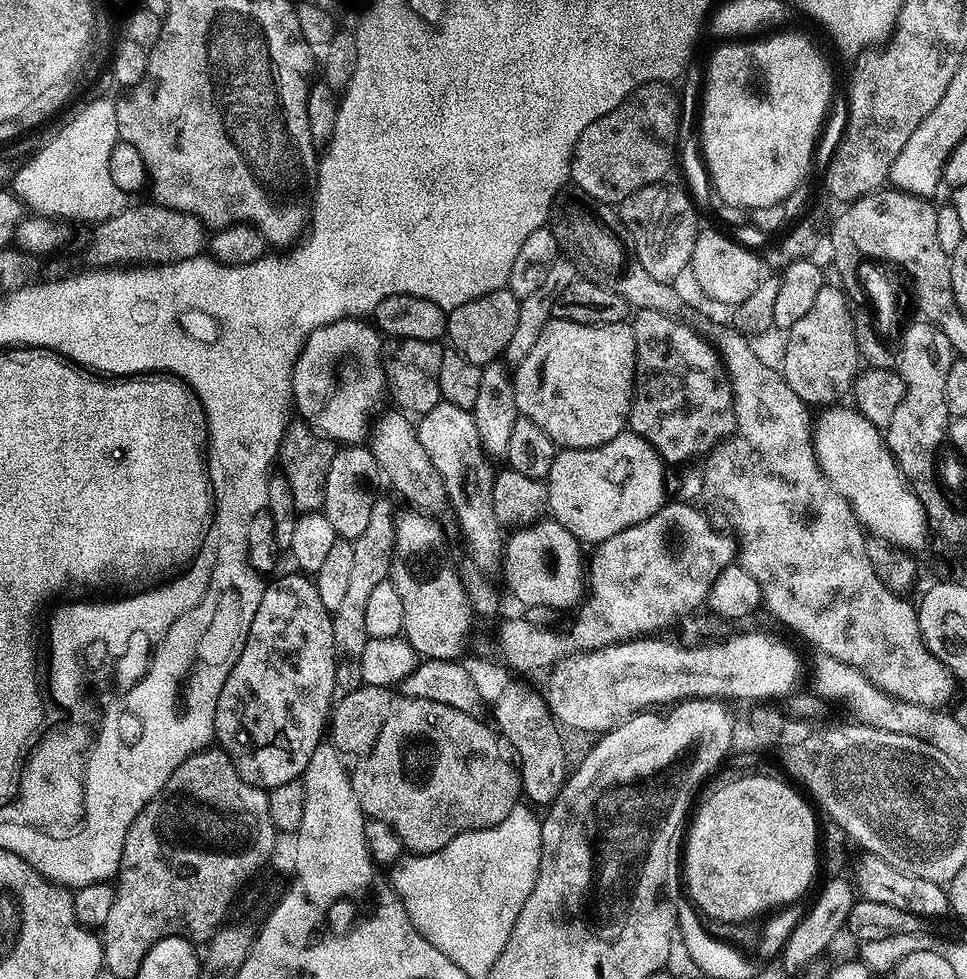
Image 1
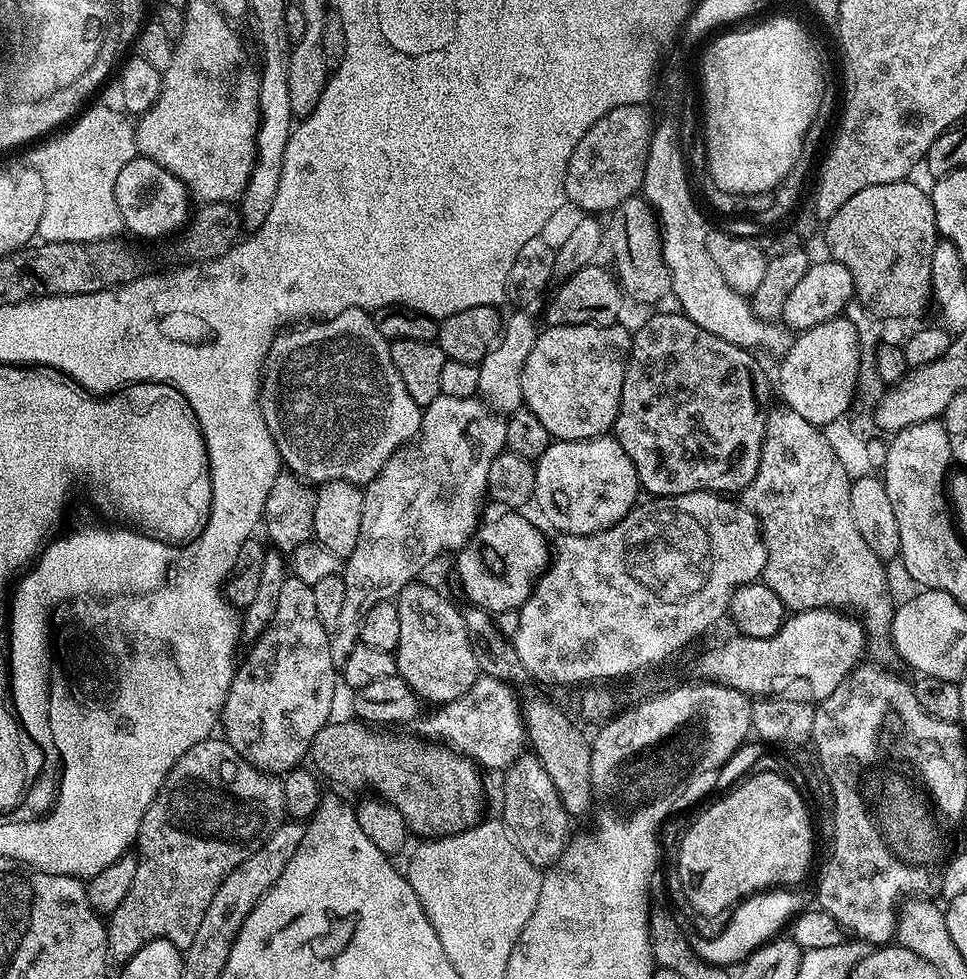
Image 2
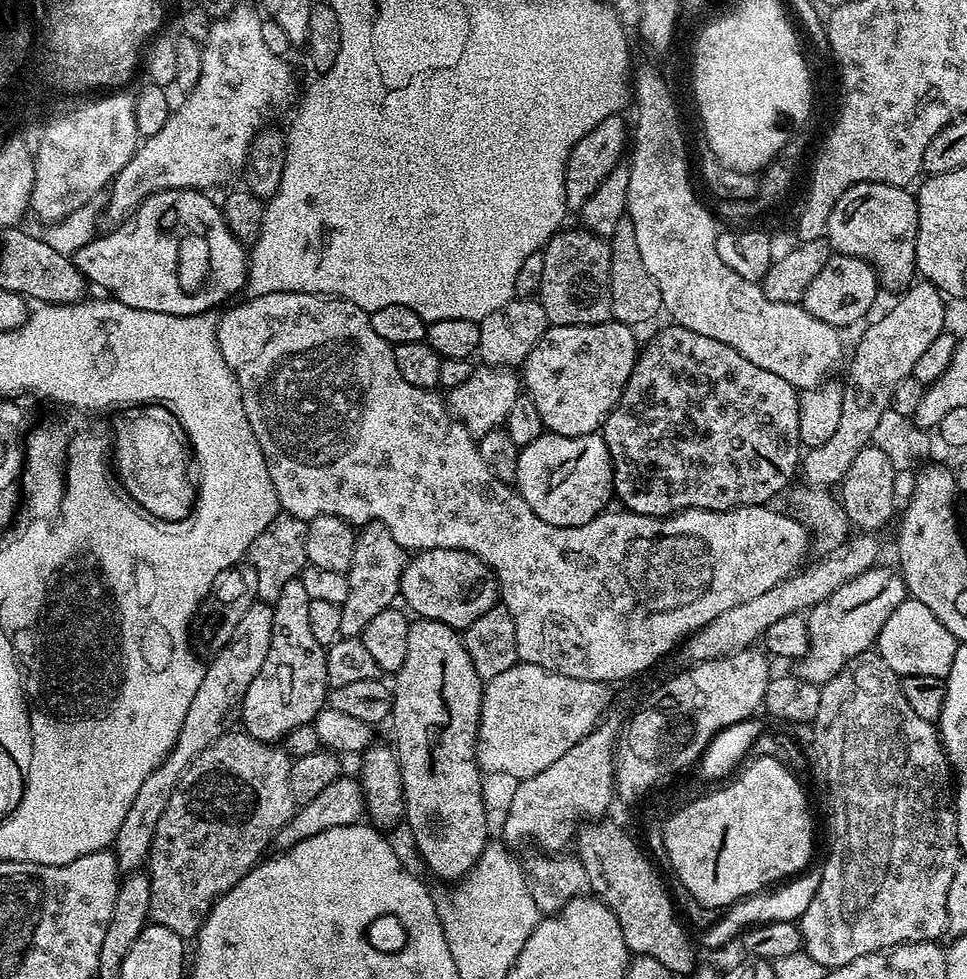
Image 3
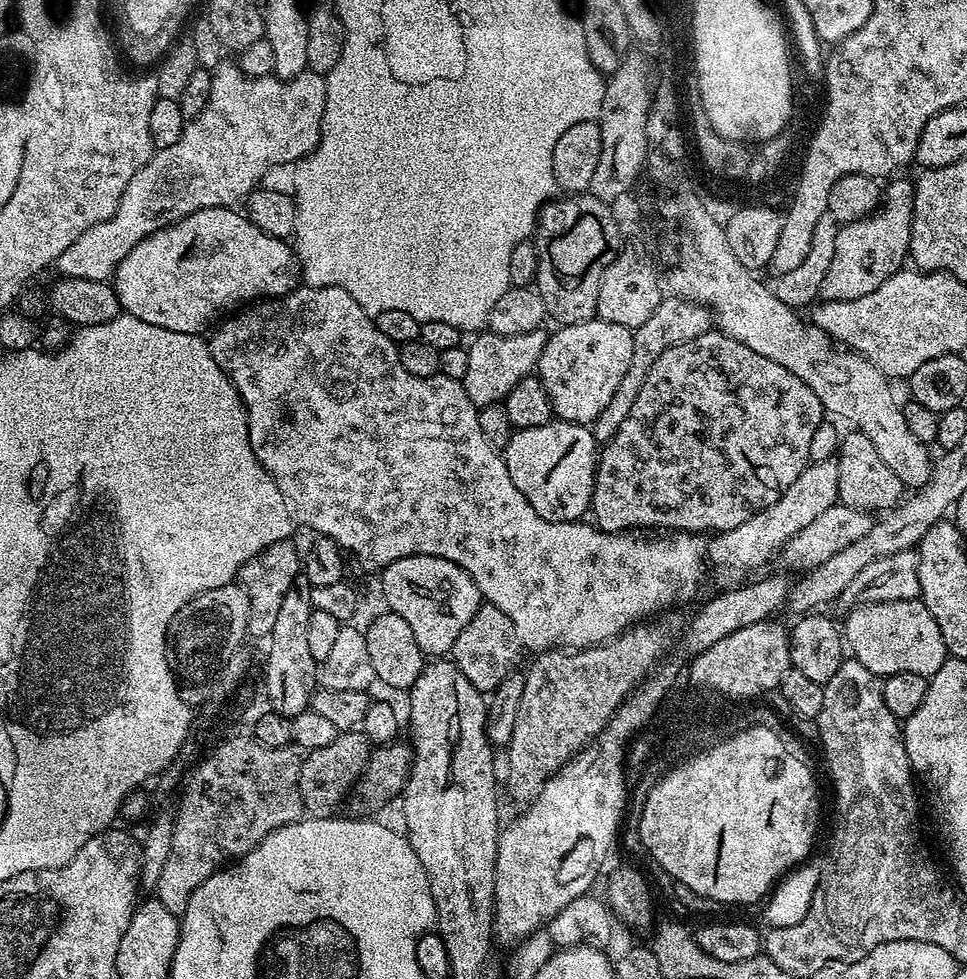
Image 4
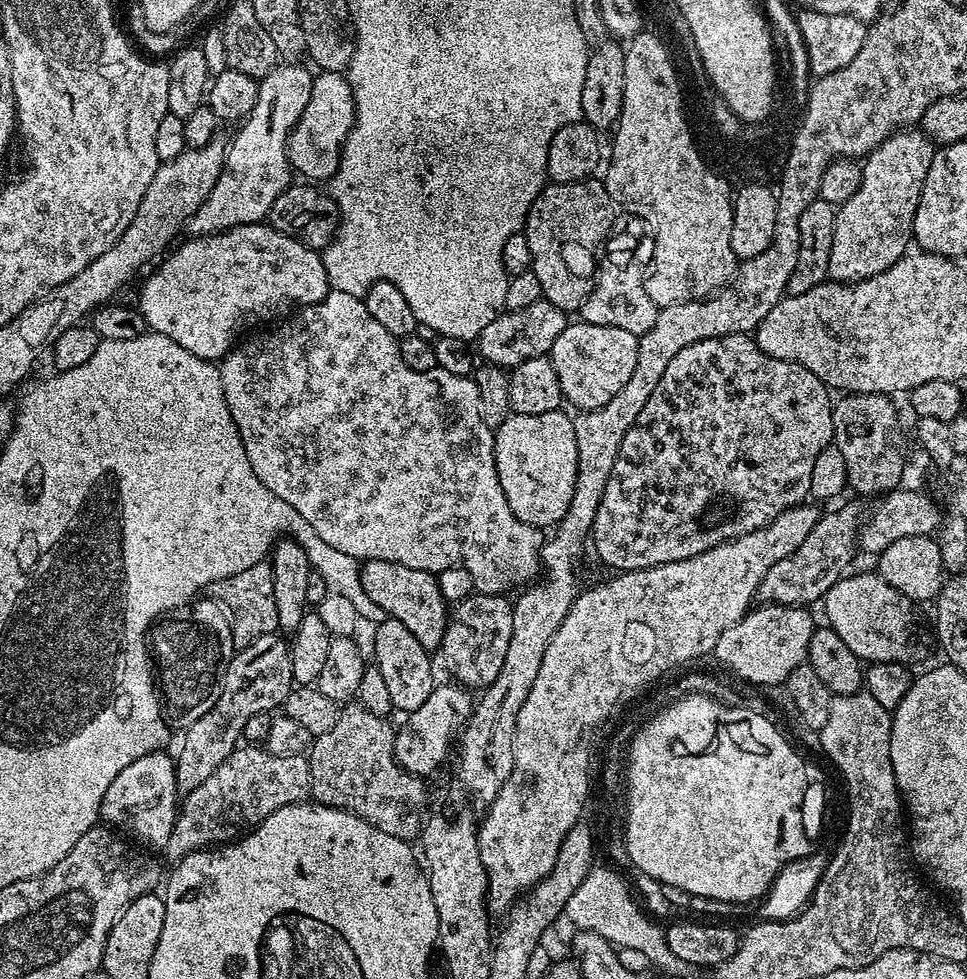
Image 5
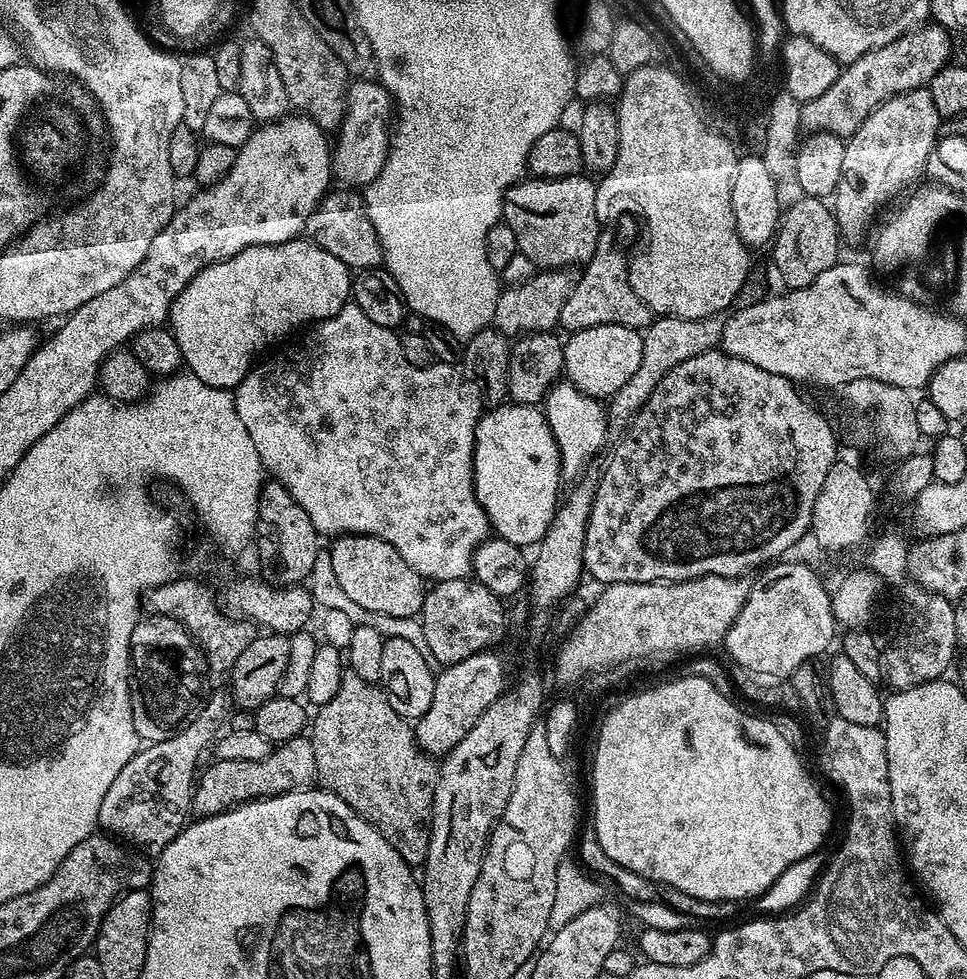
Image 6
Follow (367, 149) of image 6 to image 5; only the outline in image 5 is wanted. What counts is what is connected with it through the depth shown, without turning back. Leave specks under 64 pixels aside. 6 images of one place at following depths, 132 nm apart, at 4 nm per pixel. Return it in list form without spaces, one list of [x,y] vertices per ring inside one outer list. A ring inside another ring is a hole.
[[[325,72],[324,79],[324,116],[305,114],[296,123],[296,129],[288,135],[288,159],[292,167],[300,172],[305,181],[331,181],[334,171],[334,158],[339,157],[344,149],[344,141],[351,134],[356,123],[356,103],[352,97],[352,87],[348,84],[347,75],[339,72]]]

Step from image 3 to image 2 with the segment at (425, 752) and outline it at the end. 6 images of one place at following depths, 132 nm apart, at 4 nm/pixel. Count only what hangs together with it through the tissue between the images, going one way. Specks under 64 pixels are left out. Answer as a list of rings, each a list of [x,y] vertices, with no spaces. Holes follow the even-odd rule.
[[[422,583],[408,584],[394,600],[399,623],[398,646],[394,653],[396,671],[421,701],[428,703],[429,700],[432,706],[439,706],[462,698],[462,694],[466,694],[466,690],[474,686],[478,669],[476,655],[472,649],[472,636],[466,630],[463,611],[459,607],[456,609],[438,589]]]

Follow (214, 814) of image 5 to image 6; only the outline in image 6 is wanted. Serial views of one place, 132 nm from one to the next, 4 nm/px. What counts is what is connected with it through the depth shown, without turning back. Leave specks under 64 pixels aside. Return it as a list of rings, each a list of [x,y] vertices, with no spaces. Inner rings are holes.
[[[301,734],[273,747],[266,758],[258,762],[245,760],[216,760],[208,769],[199,773],[192,793],[192,807],[200,816],[213,816],[244,803],[259,800],[261,796],[277,796],[283,792],[295,792],[317,783],[314,766],[314,746],[307,735]]]

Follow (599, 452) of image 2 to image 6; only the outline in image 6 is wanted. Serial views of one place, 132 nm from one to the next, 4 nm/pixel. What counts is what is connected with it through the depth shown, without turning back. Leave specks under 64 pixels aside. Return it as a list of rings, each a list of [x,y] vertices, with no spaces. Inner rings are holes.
[[[501,402],[488,411],[476,421],[472,455],[472,477],[476,487],[476,500],[488,515],[491,531],[497,537],[519,546],[527,546],[526,544],[535,546],[539,544],[550,522],[555,518],[558,501],[561,499],[560,451],[554,442],[554,434],[550,430],[548,419],[537,405]]]

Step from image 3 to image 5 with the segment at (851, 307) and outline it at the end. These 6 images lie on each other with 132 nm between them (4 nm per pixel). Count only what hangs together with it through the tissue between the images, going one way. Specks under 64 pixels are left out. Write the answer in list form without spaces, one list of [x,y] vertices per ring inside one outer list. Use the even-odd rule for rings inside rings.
[[[896,130],[877,148],[863,157],[860,185],[850,198],[836,208],[836,224],[830,229],[829,277],[842,284],[865,280],[880,274],[909,251],[912,223],[918,210],[920,191],[934,151],[920,130]]]

